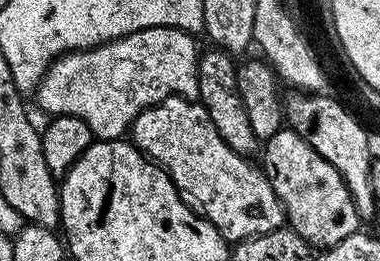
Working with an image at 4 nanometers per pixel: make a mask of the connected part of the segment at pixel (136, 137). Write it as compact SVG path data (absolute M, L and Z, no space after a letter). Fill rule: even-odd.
M174 97L149 110L143 110L132 122L130 141L172 177L172 183L179 188L180 193L224 237L225 242L235 244L244 242L247 238L257 238L285 229L284 206L278 200L267 173L259 165L256 167L255 161L234 152L234 148L230 148L230 144L222 140L218 128L214 126L214 120L210 120L206 108L199 101Z

